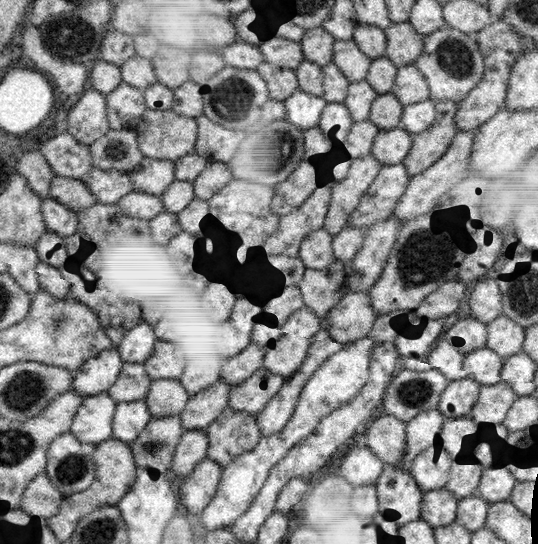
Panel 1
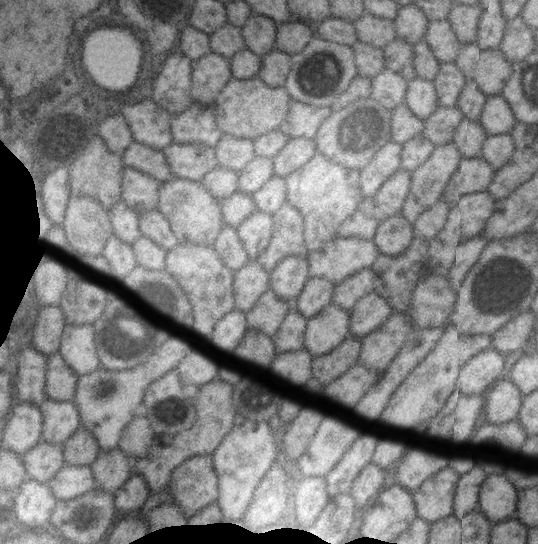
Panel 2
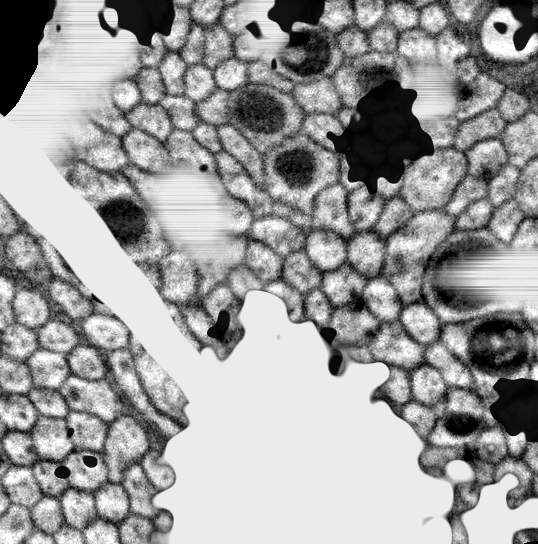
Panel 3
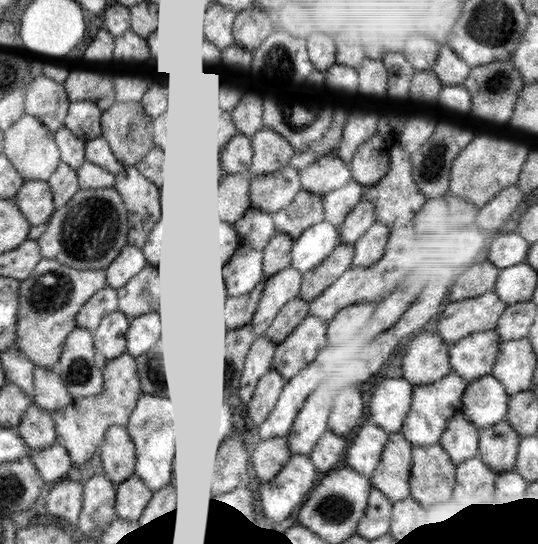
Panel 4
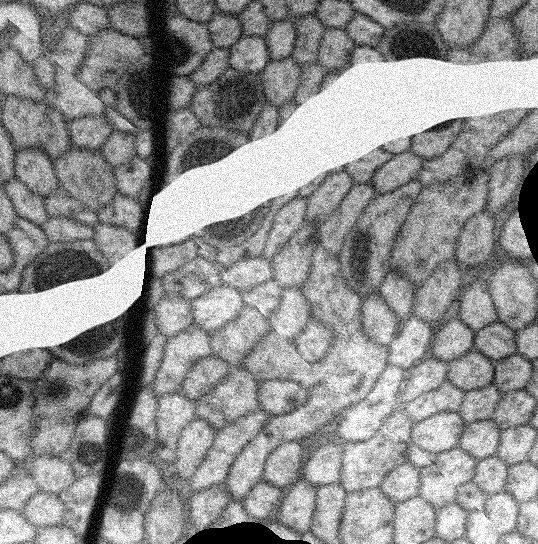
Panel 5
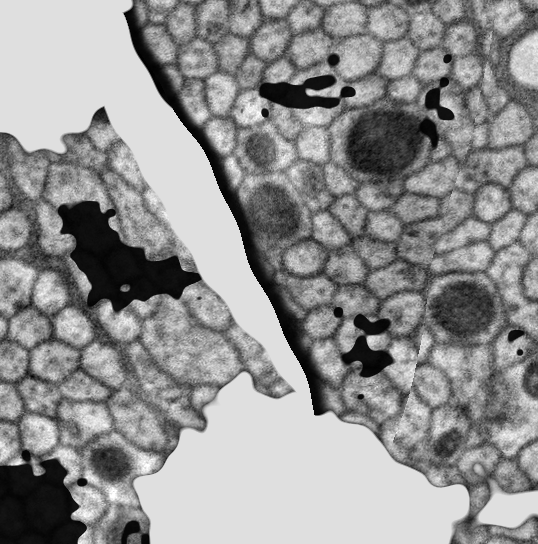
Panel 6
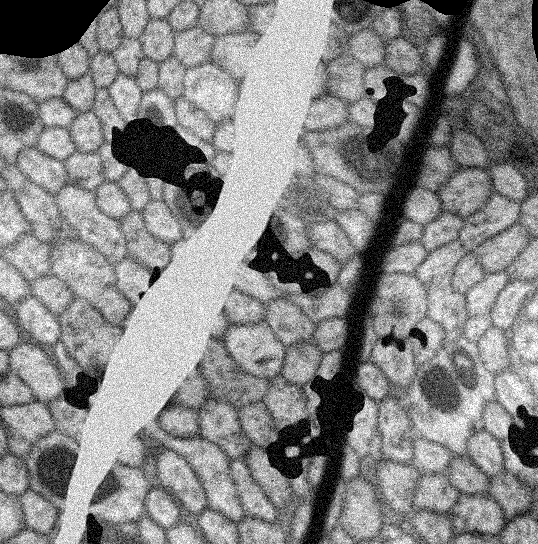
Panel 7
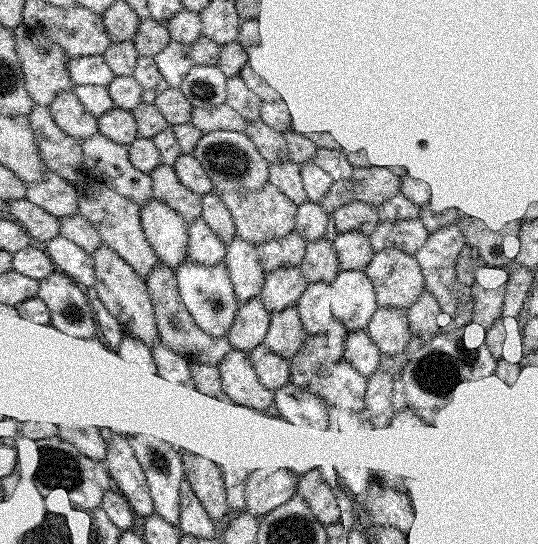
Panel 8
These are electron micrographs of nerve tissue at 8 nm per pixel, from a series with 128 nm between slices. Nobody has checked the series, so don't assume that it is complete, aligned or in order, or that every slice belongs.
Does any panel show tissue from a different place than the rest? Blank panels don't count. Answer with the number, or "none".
none

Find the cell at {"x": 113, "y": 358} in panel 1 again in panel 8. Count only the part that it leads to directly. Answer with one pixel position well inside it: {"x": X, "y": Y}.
{"x": 351, "y": 297}

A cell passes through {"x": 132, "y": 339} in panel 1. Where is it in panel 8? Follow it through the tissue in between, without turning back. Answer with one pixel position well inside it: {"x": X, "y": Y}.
{"x": 322, "y": 306}

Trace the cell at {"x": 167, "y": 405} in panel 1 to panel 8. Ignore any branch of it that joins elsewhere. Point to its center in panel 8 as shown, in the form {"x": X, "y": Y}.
{"x": 276, "y": 372}

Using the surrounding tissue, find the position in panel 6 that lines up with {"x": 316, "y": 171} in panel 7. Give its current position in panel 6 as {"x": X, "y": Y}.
{"x": 328, "y": 154}

